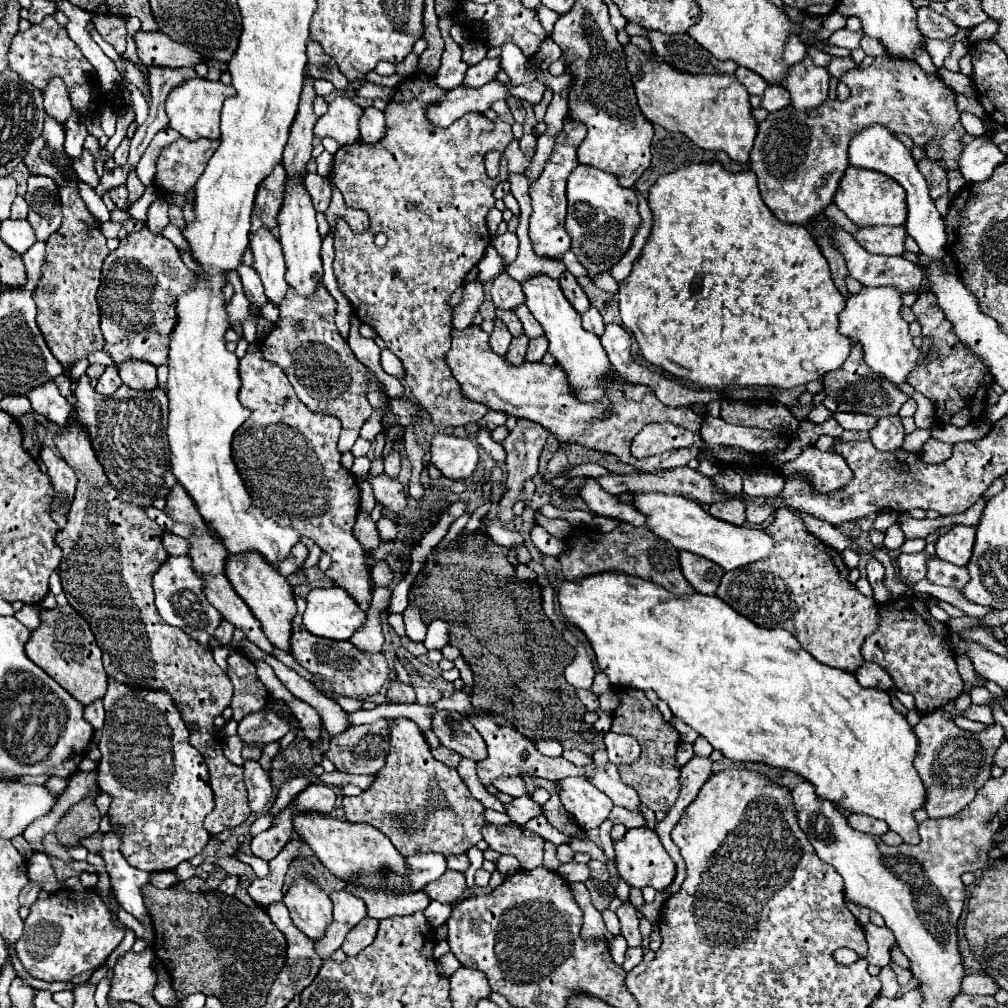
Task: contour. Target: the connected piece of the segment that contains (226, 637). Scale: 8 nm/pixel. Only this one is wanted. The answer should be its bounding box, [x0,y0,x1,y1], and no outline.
[214,619,234,643]

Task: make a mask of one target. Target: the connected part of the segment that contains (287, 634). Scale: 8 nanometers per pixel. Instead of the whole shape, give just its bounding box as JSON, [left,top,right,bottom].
[228,553,296,653]

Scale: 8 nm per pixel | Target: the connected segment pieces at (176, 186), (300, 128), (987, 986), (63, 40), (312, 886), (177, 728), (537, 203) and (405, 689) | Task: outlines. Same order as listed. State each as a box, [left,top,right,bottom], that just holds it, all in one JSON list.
[[156,137,220,193],[284,71,316,175],[962,975,998,995],[10,15,96,89],[284,875,332,941],[98,679,214,871],[530,115,586,257],[386,679,416,703]]

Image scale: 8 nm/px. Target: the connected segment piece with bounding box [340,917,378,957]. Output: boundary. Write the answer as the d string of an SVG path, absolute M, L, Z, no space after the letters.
M364 917L364 921L360 921L344 939L342 943L342 951L348 955L348 957L354 957L358 955L362 949L366 949L374 937L376 937L376 931L378 931L378 921L376 919L370 919L370 917Z

